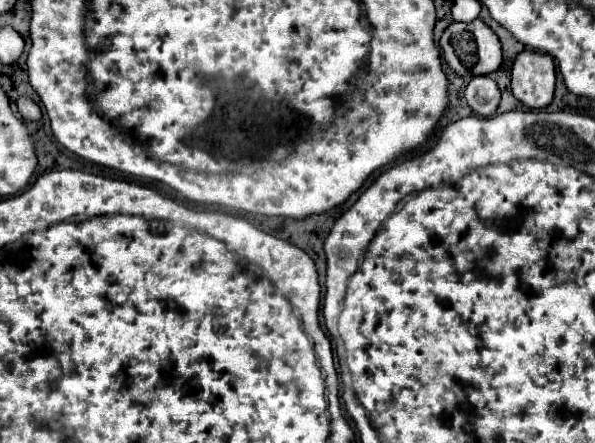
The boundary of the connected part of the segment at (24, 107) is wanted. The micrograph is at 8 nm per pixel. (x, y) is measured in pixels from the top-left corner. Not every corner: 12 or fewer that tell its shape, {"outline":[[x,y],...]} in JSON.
{"outline":[[20,97],[16,101],[24,119],[38,121],[40,107],[32,99]]}

